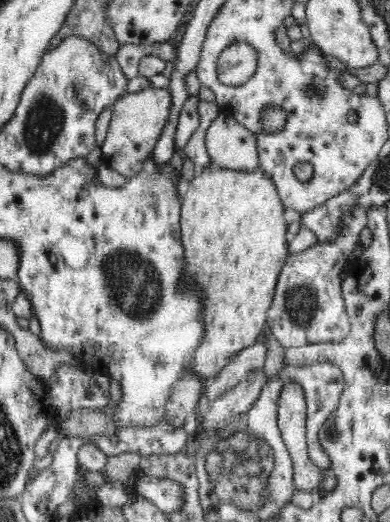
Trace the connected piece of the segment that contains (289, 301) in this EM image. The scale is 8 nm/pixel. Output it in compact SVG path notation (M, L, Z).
M357 203L354 207L344 207L344 213L340 215L340 223L335 227L335 237L316 241L308 249L291 254L282 267L279 274L275 294L268 313L268 325L270 331L285 349L296 349L314 342L329 345L333 342L343 340L351 330L351 323L342 297L342 281L340 274L346 267L352 256L352 252L359 244L360 233L367 225L367 211Z

